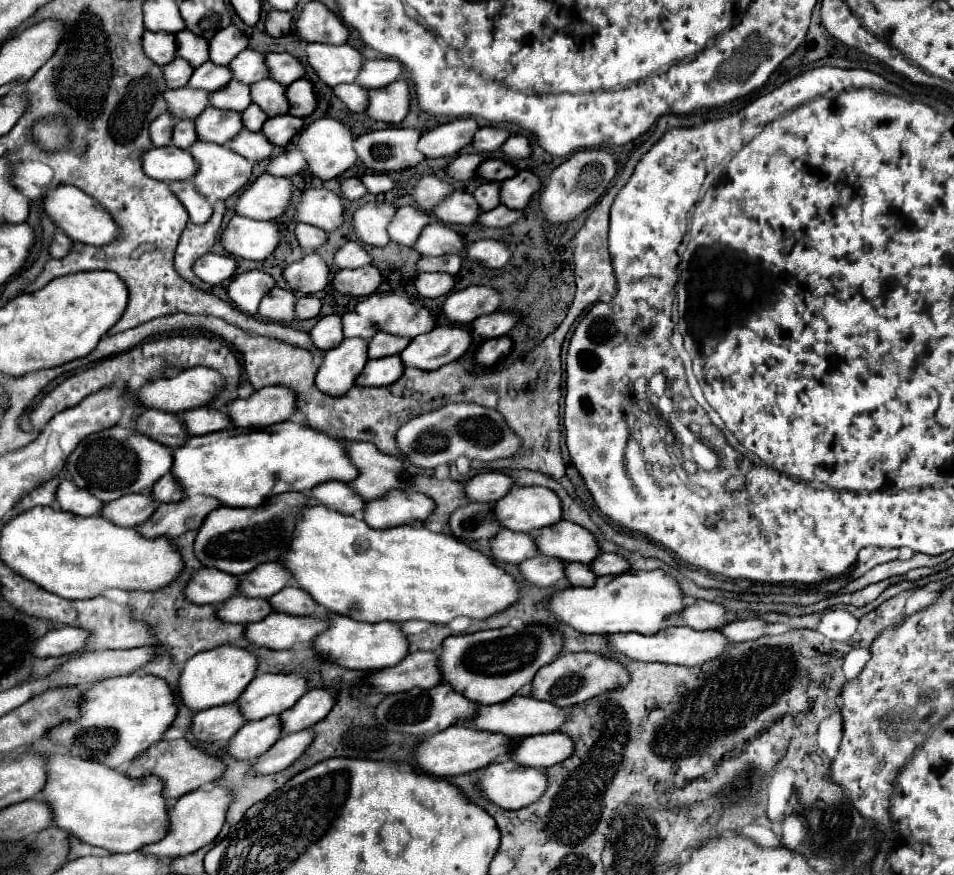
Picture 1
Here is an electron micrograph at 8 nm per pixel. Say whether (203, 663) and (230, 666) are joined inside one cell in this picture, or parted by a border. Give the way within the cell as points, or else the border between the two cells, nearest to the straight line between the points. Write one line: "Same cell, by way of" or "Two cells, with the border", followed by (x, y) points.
Same cell, by way of (216, 662)

